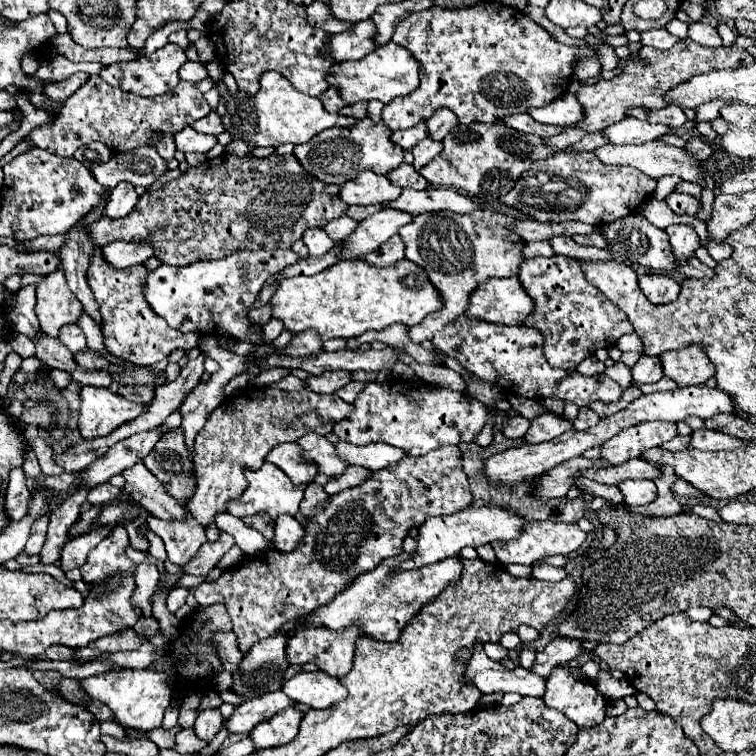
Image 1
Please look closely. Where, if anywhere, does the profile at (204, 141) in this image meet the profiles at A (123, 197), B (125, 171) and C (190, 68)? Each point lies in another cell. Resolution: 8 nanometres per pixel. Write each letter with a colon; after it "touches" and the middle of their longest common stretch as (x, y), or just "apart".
A: apart
B: apart
C: apart

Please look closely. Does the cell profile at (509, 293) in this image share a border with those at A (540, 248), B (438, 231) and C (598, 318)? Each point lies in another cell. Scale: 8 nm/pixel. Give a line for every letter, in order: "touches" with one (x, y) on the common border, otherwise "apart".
A: apart
B: touches (484, 281)
C: touches (528, 295)

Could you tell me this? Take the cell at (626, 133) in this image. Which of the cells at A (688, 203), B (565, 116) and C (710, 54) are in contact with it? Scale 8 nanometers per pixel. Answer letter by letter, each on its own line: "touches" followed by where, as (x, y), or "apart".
A: apart
B: apart
C: touches (614, 123)

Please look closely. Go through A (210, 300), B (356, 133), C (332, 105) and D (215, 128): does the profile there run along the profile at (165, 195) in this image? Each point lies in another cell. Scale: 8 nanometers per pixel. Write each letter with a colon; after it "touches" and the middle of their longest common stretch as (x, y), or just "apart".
A: touches (226, 256)
B: touches (311, 175)
C: apart
D: apart

